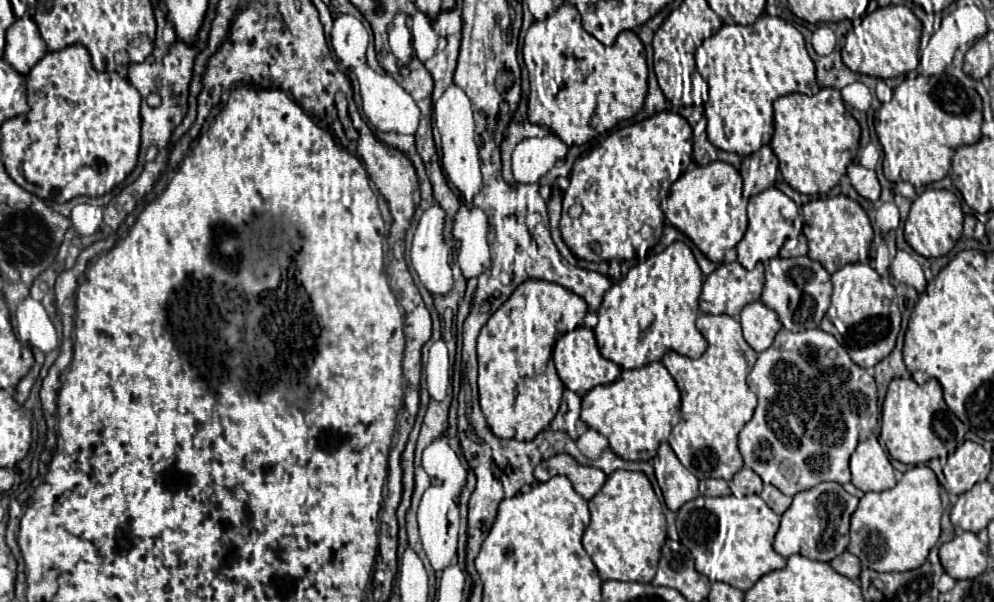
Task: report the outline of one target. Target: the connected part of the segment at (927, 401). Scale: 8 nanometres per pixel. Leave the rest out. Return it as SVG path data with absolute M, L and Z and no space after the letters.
M896 378L890 382L886 400L882 406L882 440L888 454L902 464L928 462L940 458L964 442L968 428L958 420L958 416L948 410L942 398L942 386L938 380L928 380L926 384L916 384L912 378Z

